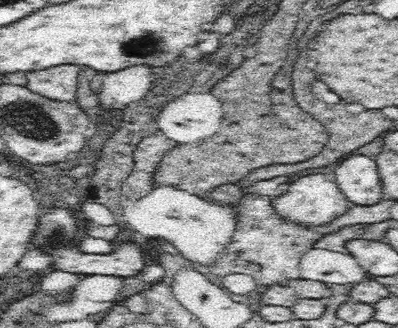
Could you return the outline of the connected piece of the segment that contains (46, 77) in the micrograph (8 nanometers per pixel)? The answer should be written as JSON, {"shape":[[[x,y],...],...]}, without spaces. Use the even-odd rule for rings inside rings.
{"shape":[[[63,64],[26,72],[26,88],[50,99],[69,101],[75,98],[79,65]]]}

